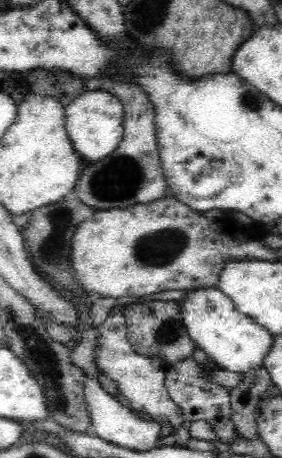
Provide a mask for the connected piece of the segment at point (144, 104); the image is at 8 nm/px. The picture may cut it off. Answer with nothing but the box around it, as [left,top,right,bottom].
[70,82,167,210]

